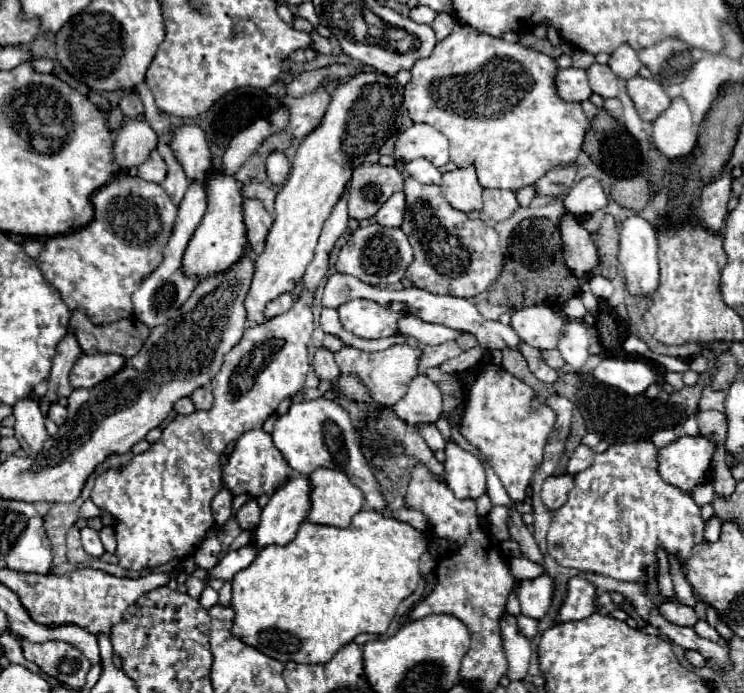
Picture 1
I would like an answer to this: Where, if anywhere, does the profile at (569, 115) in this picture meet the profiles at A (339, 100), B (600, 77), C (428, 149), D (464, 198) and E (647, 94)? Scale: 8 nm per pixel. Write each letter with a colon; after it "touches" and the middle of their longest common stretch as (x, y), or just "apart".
A: touches (402, 99)
B: apart
C: touches (438, 131)
D: touches (475, 174)
E: apart

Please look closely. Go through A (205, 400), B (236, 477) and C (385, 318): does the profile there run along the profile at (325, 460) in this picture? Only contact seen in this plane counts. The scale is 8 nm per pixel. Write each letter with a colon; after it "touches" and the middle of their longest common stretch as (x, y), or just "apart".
A: apart
B: touches (282, 454)
C: apart

